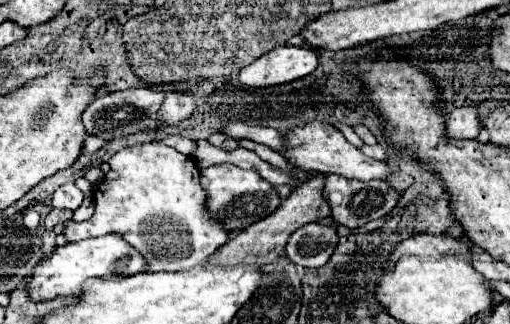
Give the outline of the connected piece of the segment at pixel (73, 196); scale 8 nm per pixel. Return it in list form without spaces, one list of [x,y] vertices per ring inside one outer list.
[[[68,182],[64,186],[60,186],[54,196],[52,196],[52,206],[54,208],[68,208],[68,210],[78,210],[78,206],[82,204],[84,194],[74,186],[74,182]]]

